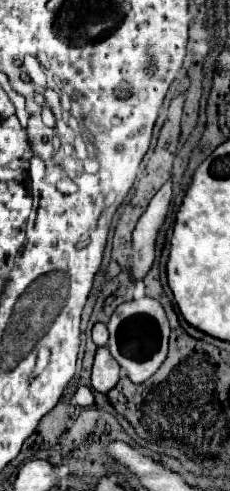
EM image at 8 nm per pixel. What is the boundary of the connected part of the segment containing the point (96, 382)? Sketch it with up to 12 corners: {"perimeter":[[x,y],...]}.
{"perimeter":[[97,348],[91,388],[107,394],[121,368],[107,348]]}

